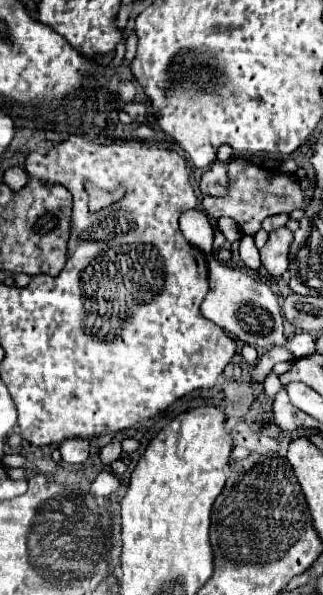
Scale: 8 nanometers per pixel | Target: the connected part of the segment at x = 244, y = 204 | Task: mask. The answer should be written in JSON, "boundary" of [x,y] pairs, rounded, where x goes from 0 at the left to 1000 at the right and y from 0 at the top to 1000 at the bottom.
{"boundary":[[[721,267],[721,274],[752,274],[752,287],[715,291],[709,297],[709,324],[697,331],[628,331],[625,343],[641,361],[678,368],[678,365],[715,365],[740,371],[734,378],[759,395],[789,395],[808,385],[808,371],[820,365],[858,361],[858,358],[901,358],[913,351],[932,351],[944,345],[938,321],[907,294],[870,294],[820,287],[771,271]]]}

